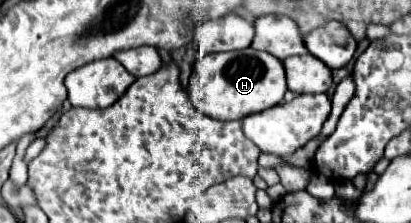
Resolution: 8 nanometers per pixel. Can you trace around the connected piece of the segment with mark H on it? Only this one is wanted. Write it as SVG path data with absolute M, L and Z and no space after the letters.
M198 47L195 53L189 97L193 105L207 117L219 121L243 119L247 115L279 105L283 101L285 91L287 85L283 63L265 51L255 51L247 47L229 53L203 53Z

